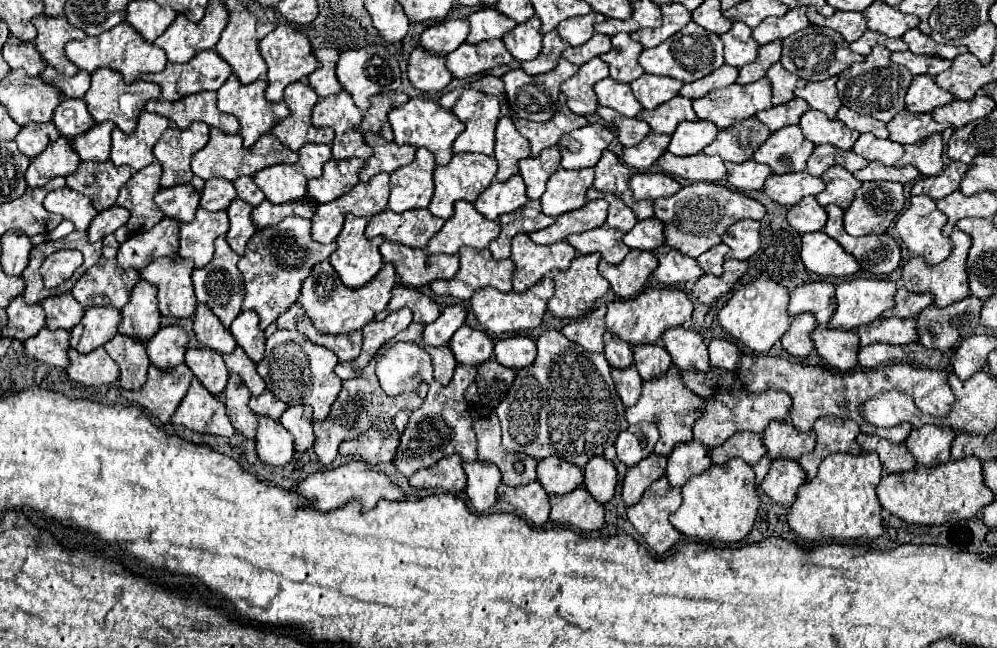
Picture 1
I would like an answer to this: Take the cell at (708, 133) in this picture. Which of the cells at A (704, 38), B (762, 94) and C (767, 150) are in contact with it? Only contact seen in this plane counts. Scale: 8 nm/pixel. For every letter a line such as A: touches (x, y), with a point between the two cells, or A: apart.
A: apart
B: touches (710, 121)
C: apart

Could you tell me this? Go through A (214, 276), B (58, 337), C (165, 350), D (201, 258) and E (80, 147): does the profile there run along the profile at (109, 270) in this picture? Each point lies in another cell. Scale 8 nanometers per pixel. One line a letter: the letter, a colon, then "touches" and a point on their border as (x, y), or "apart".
A: apart
B: apart
C: apart
D: apart
E: apart

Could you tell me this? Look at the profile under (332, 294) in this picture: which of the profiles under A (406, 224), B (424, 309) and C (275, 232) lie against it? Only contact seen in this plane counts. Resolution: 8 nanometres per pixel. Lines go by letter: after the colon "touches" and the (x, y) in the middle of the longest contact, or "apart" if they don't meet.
A: apart
B: touches (388, 300)
C: touches (307, 277)

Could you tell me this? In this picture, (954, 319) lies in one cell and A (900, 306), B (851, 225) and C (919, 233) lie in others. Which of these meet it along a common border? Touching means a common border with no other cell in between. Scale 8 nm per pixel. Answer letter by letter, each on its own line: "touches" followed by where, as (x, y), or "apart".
A: touches (924, 309)
B: apart
C: apart

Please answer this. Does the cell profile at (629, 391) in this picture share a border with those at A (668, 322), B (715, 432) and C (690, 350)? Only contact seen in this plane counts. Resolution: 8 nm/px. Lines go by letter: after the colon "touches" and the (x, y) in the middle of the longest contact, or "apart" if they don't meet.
A: apart
B: apart
C: apart

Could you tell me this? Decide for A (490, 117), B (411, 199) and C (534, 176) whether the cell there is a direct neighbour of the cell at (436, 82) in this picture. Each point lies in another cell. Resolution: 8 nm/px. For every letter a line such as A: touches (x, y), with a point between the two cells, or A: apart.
A: apart
B: apart
C: apart

